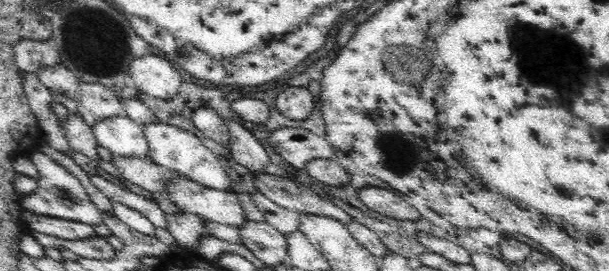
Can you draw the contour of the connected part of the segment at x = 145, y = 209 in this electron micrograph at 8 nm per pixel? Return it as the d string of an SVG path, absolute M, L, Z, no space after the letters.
M85 172L90 178L92 184L101 191L101 194L108 197L113 203L119 202L128 208L135 210L146 217L156 229L166 229L165 214L156 205L154 199L148 199L142 196L137 196L129 190L122 190L118 186L114 186L112 182L104 180L98 175L92 175L92 172Z

